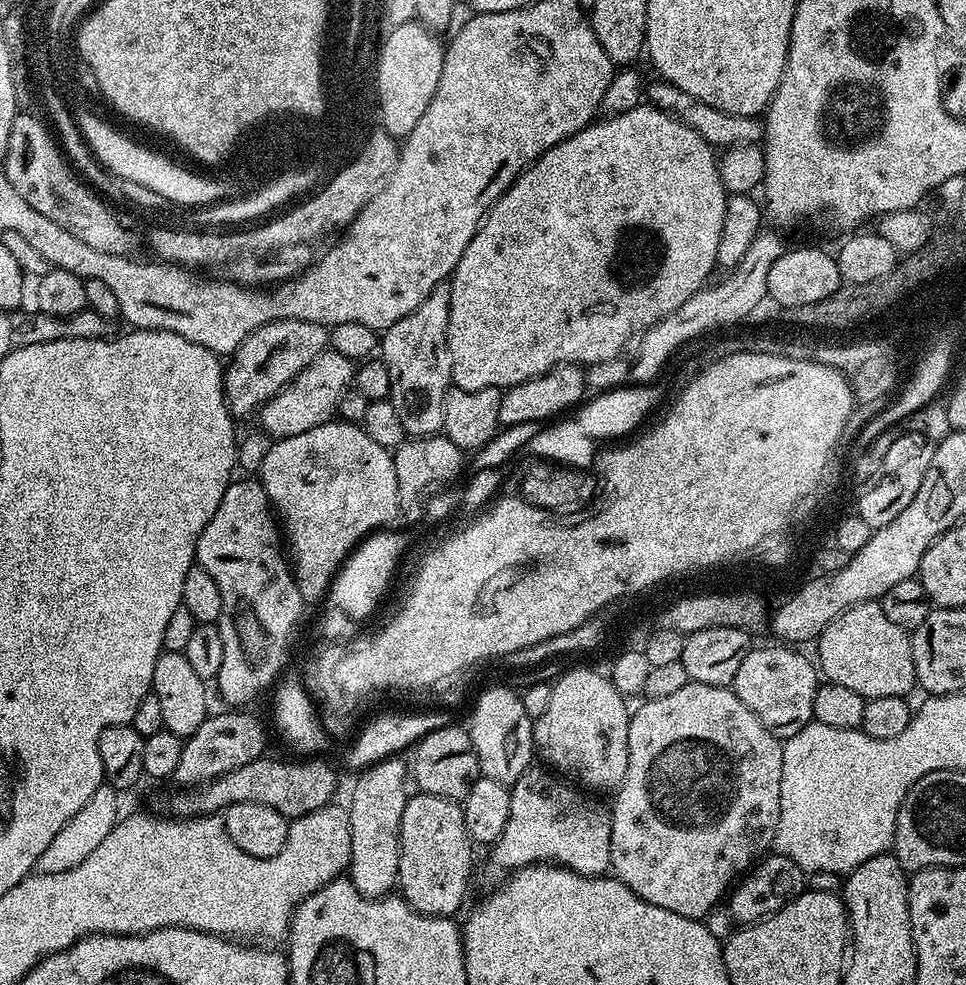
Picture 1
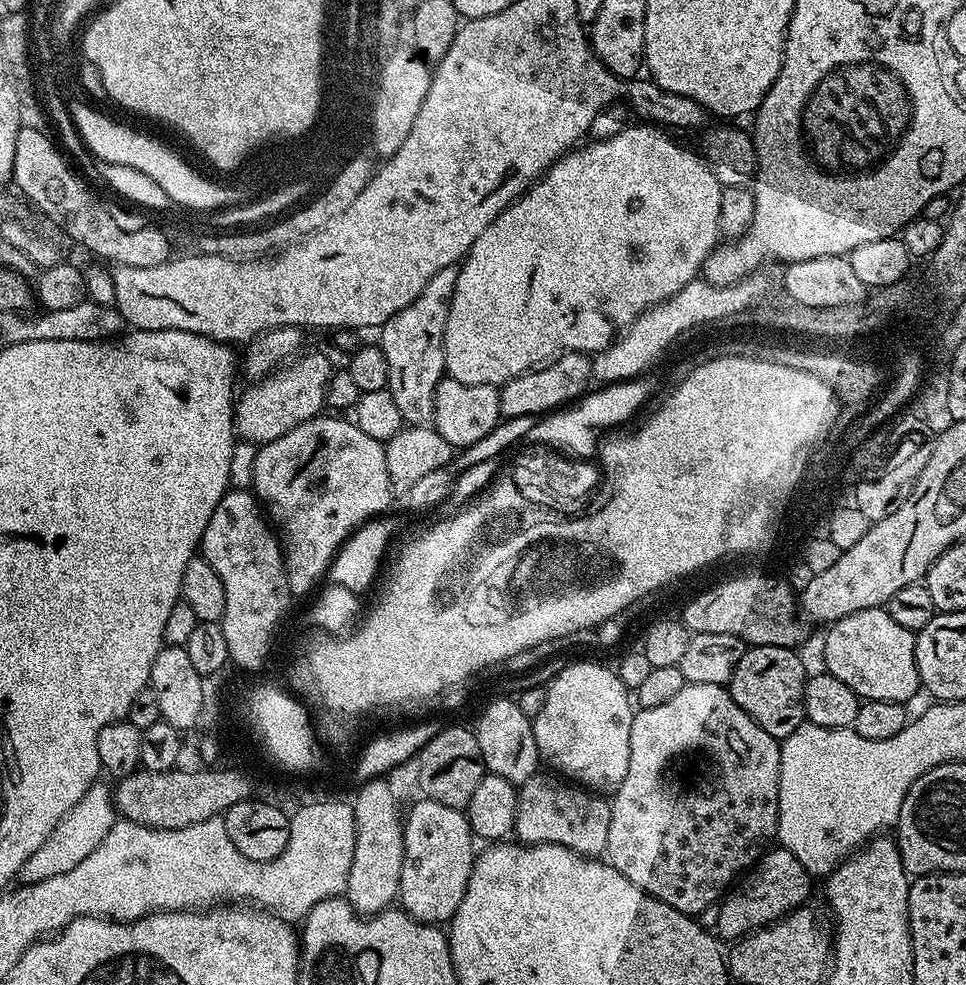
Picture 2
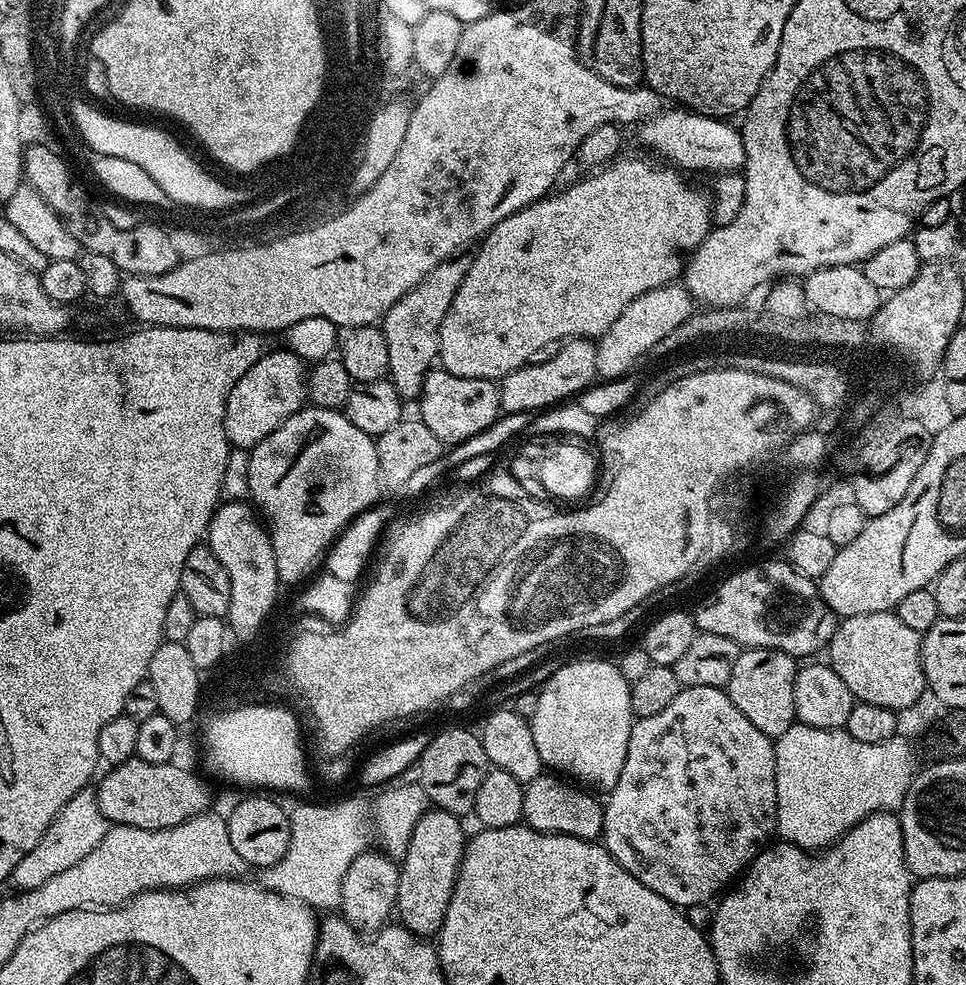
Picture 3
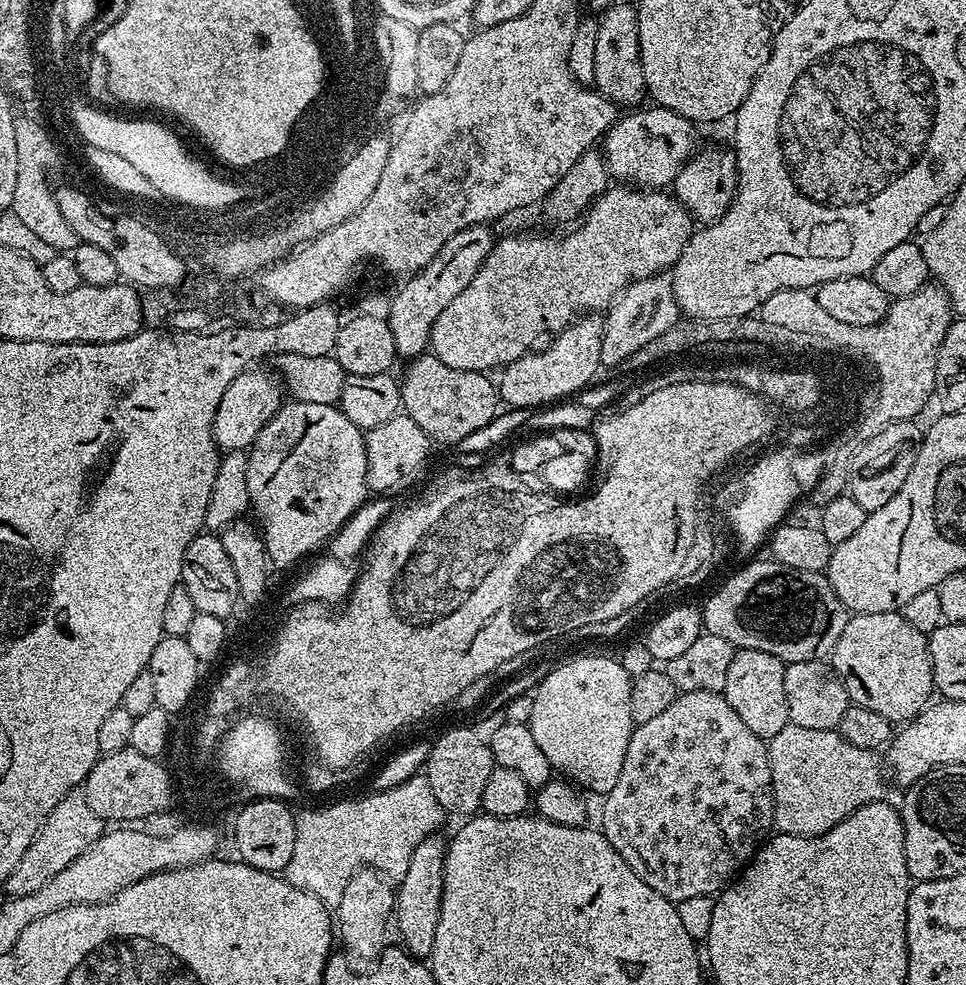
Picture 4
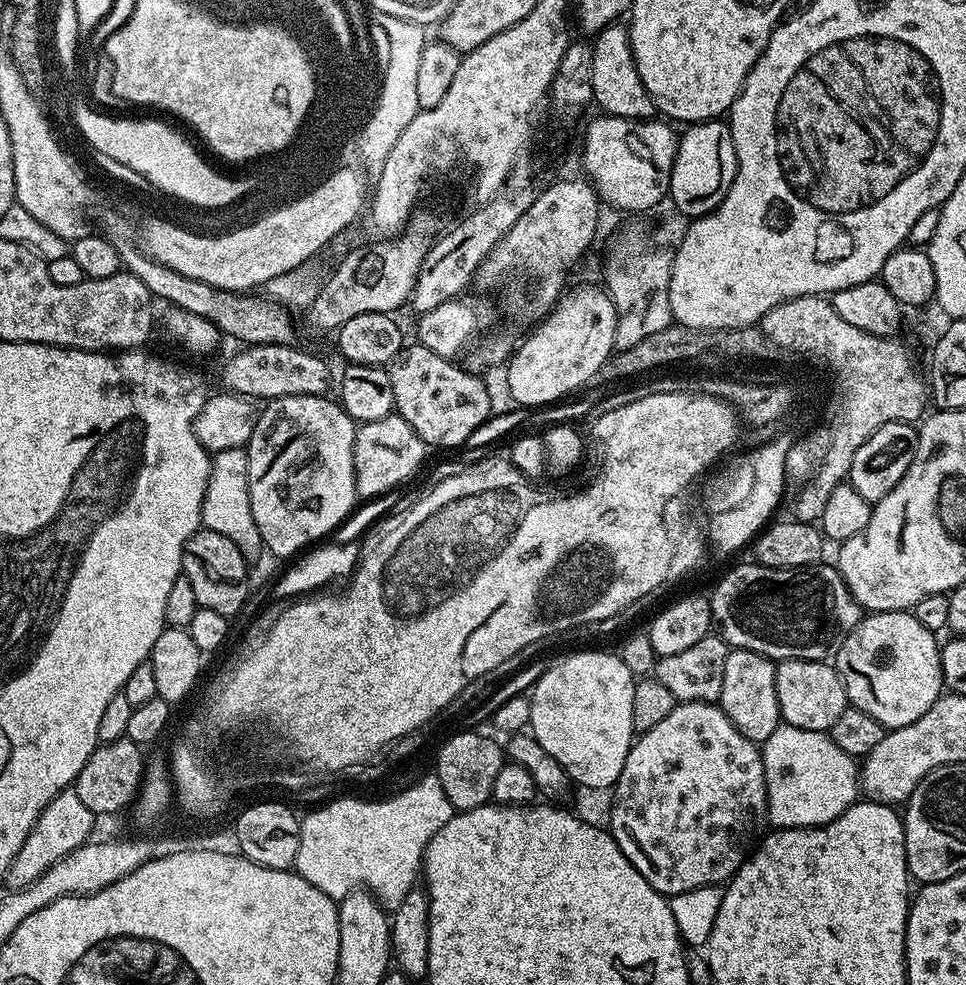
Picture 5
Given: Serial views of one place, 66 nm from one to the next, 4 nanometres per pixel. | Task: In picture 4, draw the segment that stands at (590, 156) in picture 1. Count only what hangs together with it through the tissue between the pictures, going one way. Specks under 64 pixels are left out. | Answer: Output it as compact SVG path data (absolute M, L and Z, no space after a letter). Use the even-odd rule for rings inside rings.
M635 186L609 187L608 191L603 192L597 200L592 201L591 208L588 209L579 224L580 228L566 233L565 236L543 236L540 232L516 232L513 236L504 237L501 235L490 250L486 262L482 262L478 274L474 274L474 282L470 282L470 286L466 286L466 290L462 290L462 294L458 294L458 298L454 298L454 302L450 302L450 306L446 306L446 310L442 310L442 314L438 314L438 322L434 322L432 327L431 355L436 356L442 362L446 362L446 366L454 366L454 370L487 373L492 370L488 368L503 369L504 365L513 364L514 361L522 359L530 352L539 352L547 348L557 334L566 331L577 320L587 317L589 314L603 313L611 308L613 300L633 280L641 280L647 276L658 276L667 273L672 265L678 262L686 242L692 237L694 231L692 216L680 205L675 195L664 190L641 190Z

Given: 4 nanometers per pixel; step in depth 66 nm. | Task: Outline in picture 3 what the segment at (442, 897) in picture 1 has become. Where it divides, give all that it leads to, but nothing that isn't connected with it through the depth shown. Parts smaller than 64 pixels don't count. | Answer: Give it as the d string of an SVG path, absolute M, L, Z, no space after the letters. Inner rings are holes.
M429 810L418 820L418 826L414 826L414 834L410 834L410 846L406 850L404 859L399 861L398 867L400 877L398 878L398 898L394 909L399 923L408 928L415 936L432 938L437 935L446 918L446 906L450 906L450 898L454 894L456 879L460 873L460 859L464 856L464 845L466 835L461 817L441 812L439 810Z

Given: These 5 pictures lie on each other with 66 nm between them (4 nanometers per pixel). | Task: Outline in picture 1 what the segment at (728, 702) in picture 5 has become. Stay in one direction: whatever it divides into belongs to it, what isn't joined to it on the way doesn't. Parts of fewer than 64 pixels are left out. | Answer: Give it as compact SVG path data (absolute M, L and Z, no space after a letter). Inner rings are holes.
M776 646L780 648L753 647L746 654L742 666L738 666L738 674L734 674L734 682L730 685L733 692L778 738L787 738L798 734L806 725L813 723L814 694L818 687L818 668L803 656L803 651L792 646Z

